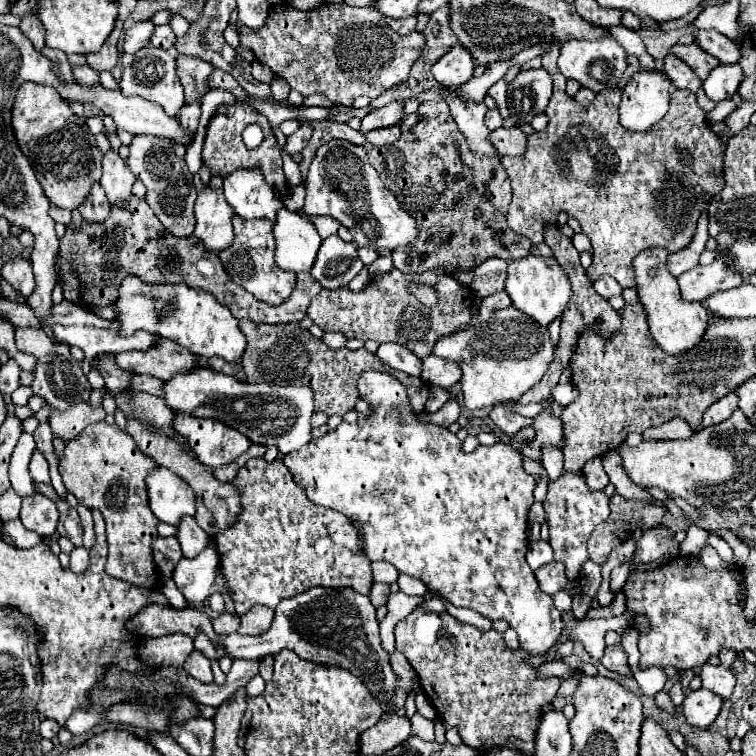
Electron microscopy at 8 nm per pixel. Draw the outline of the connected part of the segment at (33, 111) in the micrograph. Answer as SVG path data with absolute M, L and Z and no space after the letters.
M24 83L12 105L12 129L36 173L40 173L42 163L50 163L50 203L76 209L88 197L90 185L102 177L102 153L88 125L72 113L54 87Z

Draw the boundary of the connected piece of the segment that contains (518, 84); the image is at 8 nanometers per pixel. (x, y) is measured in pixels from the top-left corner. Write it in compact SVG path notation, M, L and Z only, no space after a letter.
M546 69L520 71L512 83L508 83L508 109L512 117L530 123L538 113L544 113L552 97L552 79Z

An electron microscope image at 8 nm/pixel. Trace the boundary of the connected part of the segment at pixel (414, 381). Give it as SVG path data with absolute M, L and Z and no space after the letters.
M394 371L394 377L400 379L400 381L408 387L408 397L410 397L412 409L414 409L416 413L422 413L422 411L424 411L424 405L426 405L426 401L428 401L428 395L430 395L428 385L426 385L422 379L410 377L410 375L406 375L404 372Z

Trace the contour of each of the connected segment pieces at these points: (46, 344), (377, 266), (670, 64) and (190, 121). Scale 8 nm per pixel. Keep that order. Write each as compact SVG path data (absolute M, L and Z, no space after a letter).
M16 329L16 347L22 353L30 353L38 359L38 365L34 369L34 383L32 383L32 393L42 397L50 407L54 409L68 409L74 403L88 401L90 399L90 383L86 375L82 373L78 361L72 359L68 345L54 343L42 329Z
M378 257L378 259L370 265L370 277L388 273L392 267L394 267L394 265L392 265L392 259L390 259L390 257Z
M668 55L664 59L664 73L672 79L674 87L690 89L692 93L696 93L702 87L702 79L698 79L698 75L682 59L674 55Z
M194 101L194 103L186 103L180 113L180 123L184 129L190 129L190 131L196 131L198 129L198 119L200 119L200 105Z

